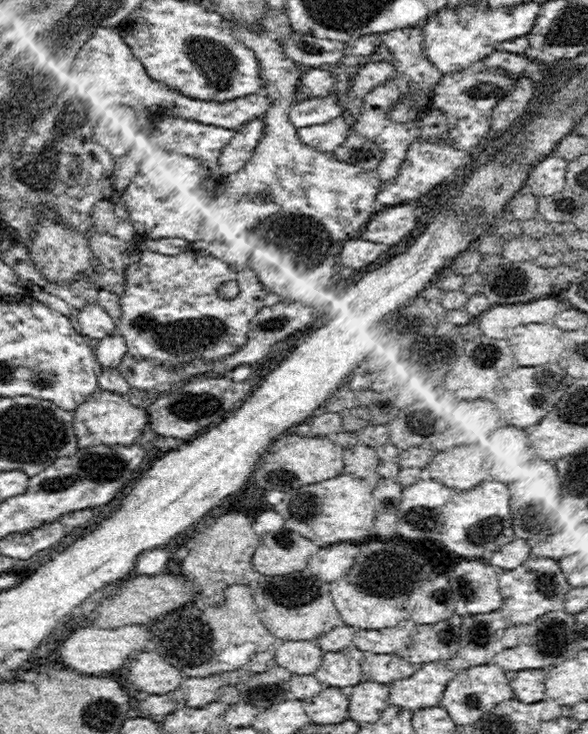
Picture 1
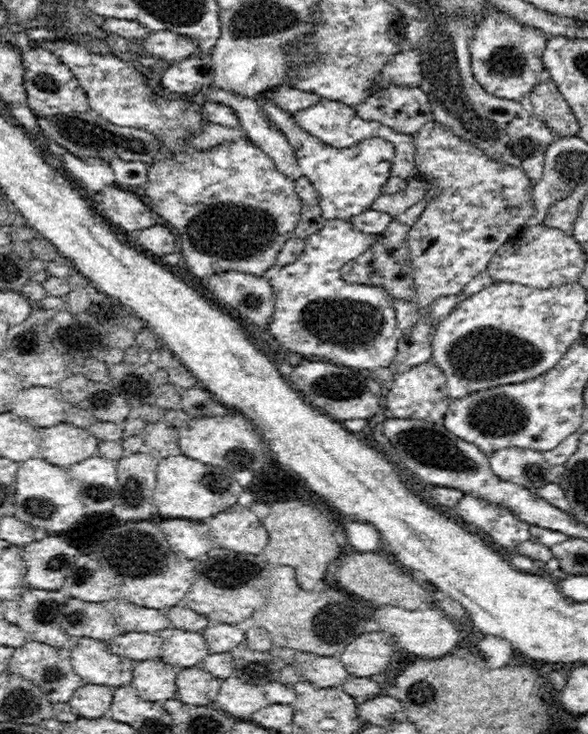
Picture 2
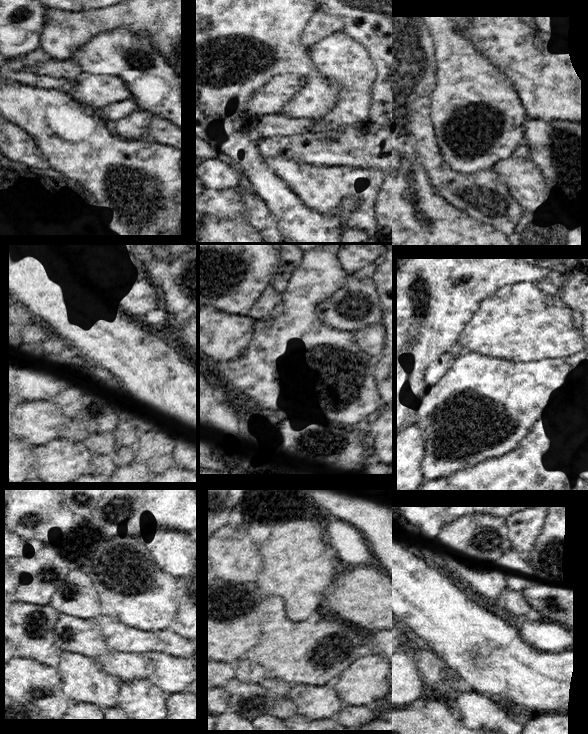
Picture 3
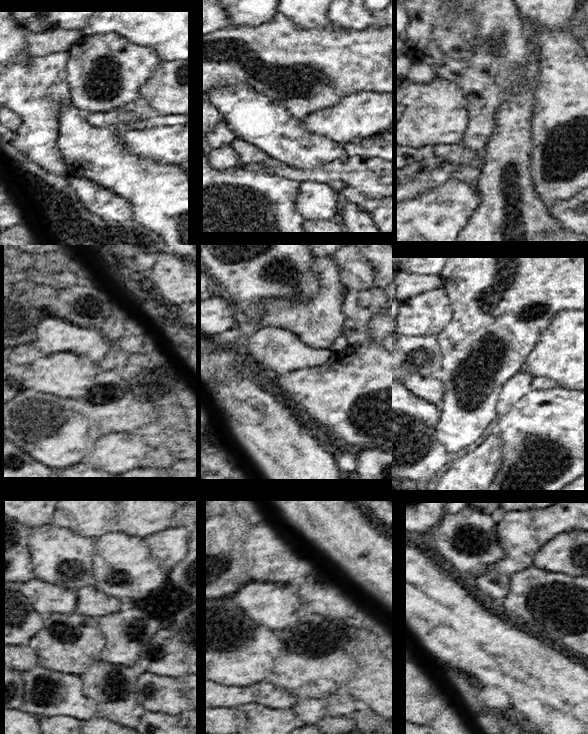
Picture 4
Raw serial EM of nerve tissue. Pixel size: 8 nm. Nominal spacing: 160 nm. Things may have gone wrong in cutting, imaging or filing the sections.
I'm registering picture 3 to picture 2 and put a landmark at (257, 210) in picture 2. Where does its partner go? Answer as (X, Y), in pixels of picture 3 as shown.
(236, 249)

